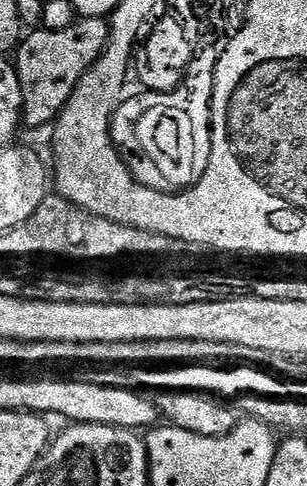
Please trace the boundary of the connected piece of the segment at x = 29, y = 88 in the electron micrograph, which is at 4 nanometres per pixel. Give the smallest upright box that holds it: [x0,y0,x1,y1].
[20,18,111,129]

